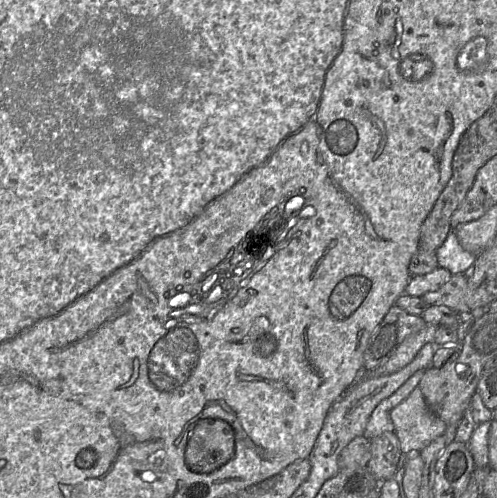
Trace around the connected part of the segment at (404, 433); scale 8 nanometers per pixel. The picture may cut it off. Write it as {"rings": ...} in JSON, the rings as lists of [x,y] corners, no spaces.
{"rings":[[[418,387],[390,411],[390,418],[404,455],[420,452],[446,431],[446,424],[430,410]]]}

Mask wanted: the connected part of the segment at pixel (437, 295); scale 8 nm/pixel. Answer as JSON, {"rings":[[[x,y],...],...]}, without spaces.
{"rings":[[[452,275],[448,282],[436,291],[429,291],[420,298],[427,305],[444,305],[461,314],[470,314],[471,310],[467,306],[468,275]]]}

